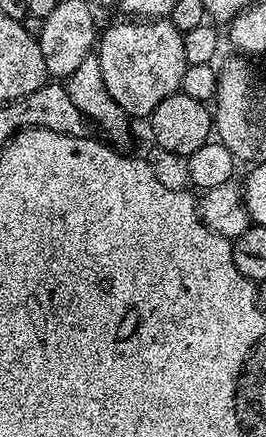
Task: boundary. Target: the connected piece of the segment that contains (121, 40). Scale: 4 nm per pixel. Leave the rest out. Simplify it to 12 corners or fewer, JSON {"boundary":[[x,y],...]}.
{"boundary":[[168,17],[100,31],[103,82],[130,119],[181,89],[183,33]]}

